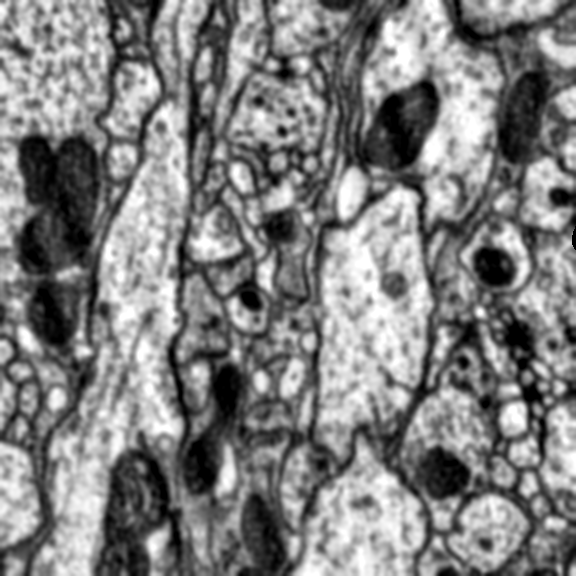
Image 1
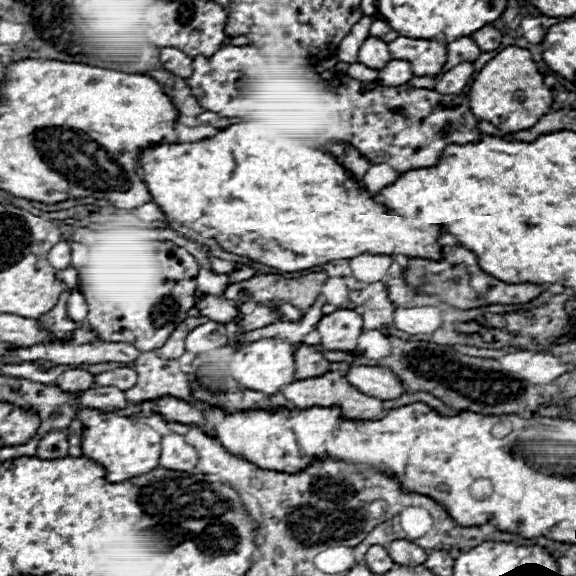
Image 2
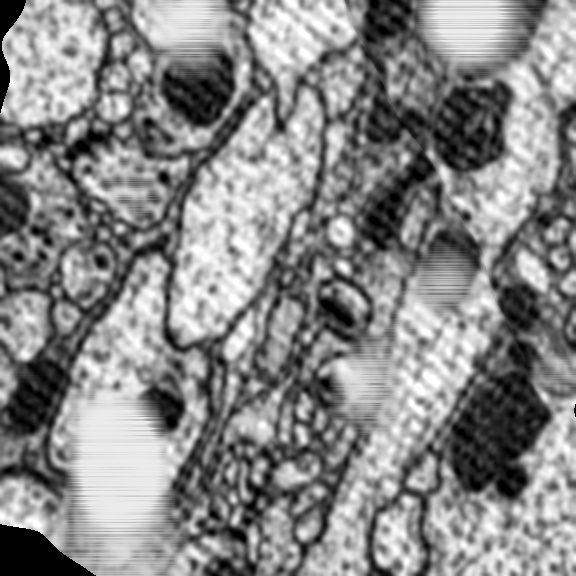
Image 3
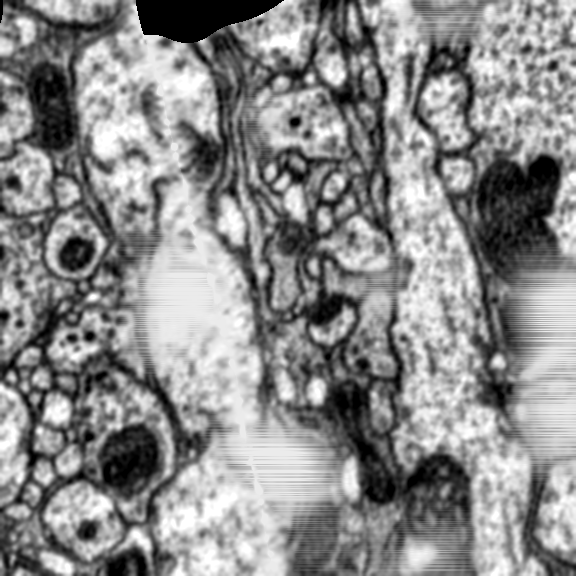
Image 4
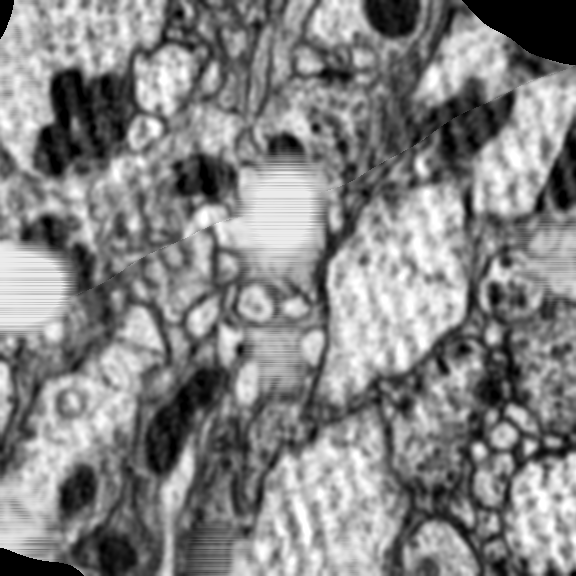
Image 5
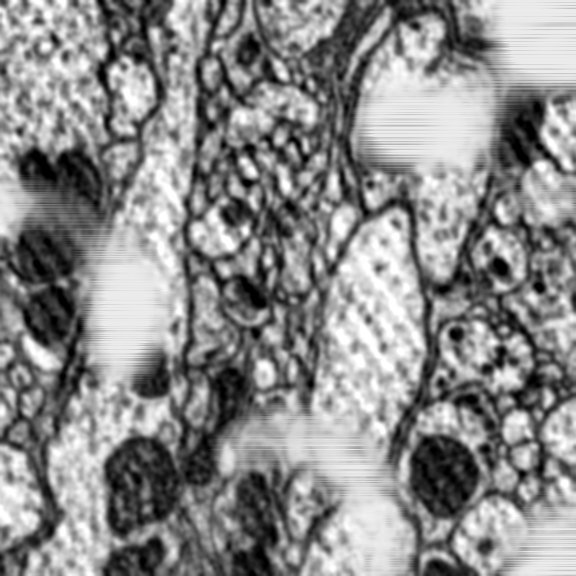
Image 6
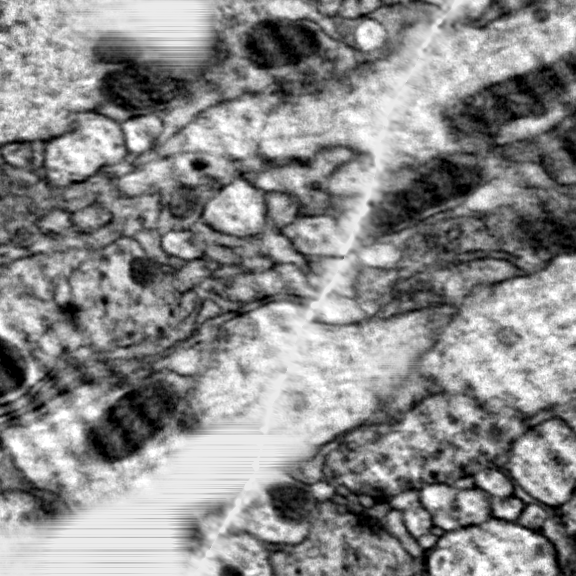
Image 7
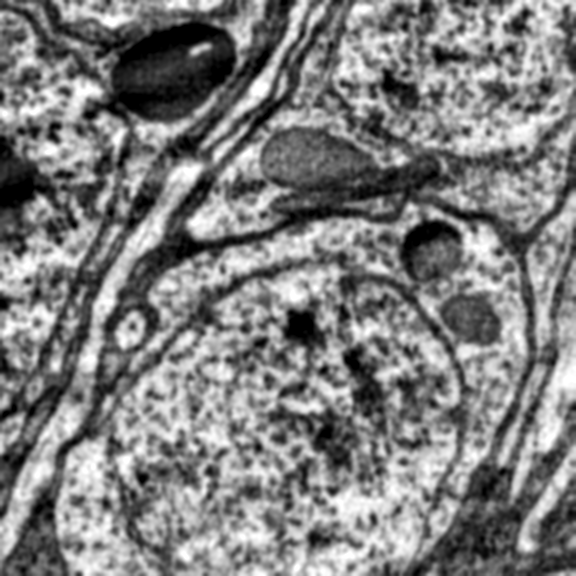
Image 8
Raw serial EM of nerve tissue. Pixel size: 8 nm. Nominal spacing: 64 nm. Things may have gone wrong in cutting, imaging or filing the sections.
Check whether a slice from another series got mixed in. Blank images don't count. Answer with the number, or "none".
8

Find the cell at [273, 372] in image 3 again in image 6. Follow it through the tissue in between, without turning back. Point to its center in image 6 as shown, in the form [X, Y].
[297, 232]

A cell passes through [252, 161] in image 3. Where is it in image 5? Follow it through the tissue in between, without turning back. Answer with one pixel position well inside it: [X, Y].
[403, 281]

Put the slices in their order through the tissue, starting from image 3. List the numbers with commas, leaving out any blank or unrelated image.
3, 6, 4, 1, 7, 2, 5

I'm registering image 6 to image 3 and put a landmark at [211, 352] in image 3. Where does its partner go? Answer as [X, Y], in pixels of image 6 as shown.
[359, 218]

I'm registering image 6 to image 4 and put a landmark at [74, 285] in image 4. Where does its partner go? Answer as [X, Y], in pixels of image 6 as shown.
[498, 299]

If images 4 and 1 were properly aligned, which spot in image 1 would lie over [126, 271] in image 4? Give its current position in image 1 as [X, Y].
[446, 285]

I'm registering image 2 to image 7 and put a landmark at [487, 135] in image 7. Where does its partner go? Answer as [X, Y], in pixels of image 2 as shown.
[532, 426]

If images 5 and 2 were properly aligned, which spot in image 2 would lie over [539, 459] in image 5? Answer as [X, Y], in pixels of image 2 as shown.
[387, 16]

